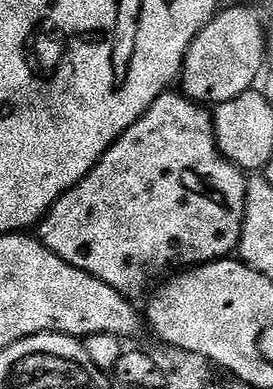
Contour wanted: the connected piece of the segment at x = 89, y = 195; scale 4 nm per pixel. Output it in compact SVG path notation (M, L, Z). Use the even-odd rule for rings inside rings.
M169 91L108 148L106 155L73 189L52 204L52 210L38 226L38 240L54 251L58 259L102 279L102 283L114 287L122 296L143 298L157 282L177 271L207 265L237 252L247 190L244 170L220 154L212 113L183 92Z

